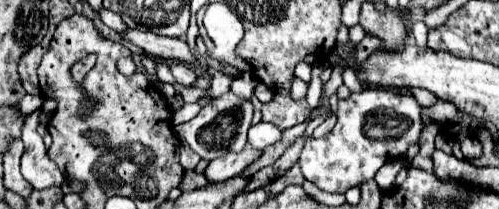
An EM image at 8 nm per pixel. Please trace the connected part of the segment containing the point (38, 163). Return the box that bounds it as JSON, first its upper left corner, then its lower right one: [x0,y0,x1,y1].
[22,109,64,191]

